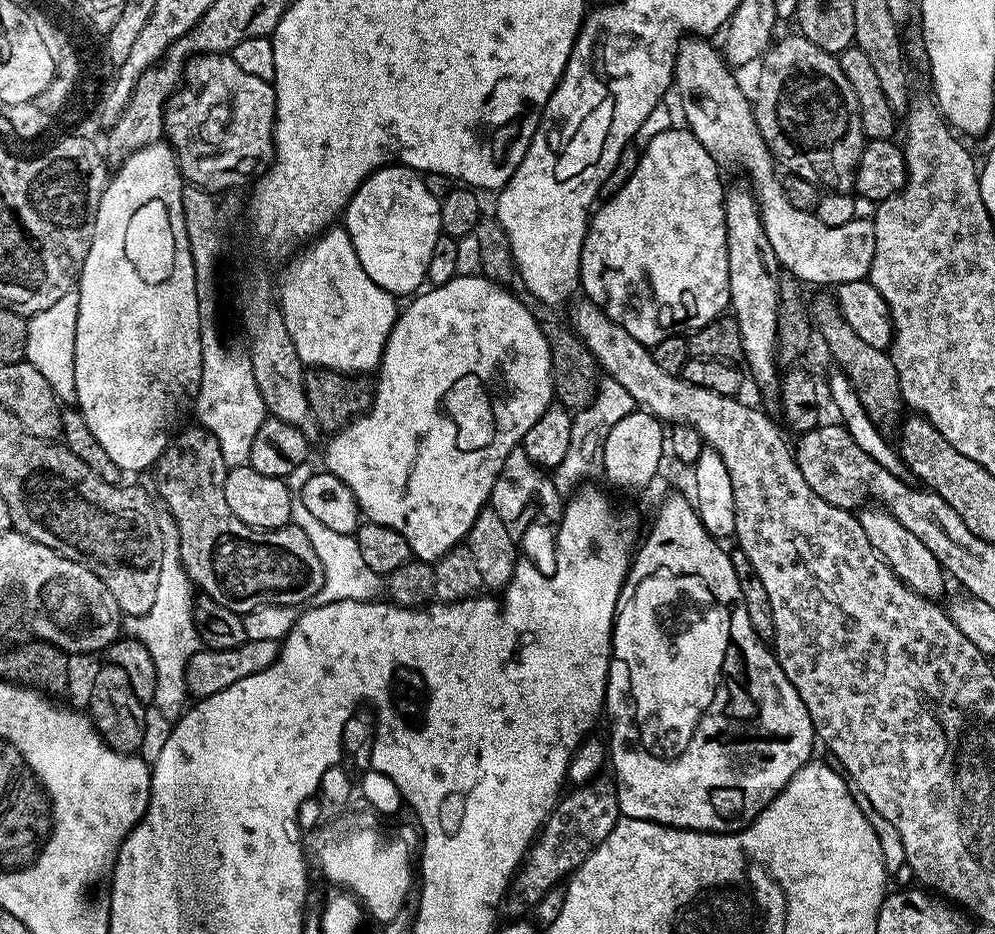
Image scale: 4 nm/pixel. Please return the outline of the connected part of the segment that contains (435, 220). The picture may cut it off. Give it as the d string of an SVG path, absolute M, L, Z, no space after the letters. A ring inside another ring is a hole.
M385 166L371 172L344 209L342 224L354 242L362 270L382 290L404 298L425 283L426 266L442 229L440 201L426 190L421 173L403 166Z

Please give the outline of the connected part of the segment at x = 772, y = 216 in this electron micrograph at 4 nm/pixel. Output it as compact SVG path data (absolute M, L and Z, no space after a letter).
M684 38L679 41L676 49L676 75L674 77L674 92L680 95L680 108L684 111L683 123L688 131L706 146L706 154L714 158L717 166L724 164L741 164L744 172L749 176L750 187L756 198L756 205L760 207L762 226L766 230L766 238L770 238L770 246L774 246L774 254L778 258L781 269L789 276L808 284L829 284L835 286L842 282L863 280L868 275L870 266L874 262L874 226L871 219L855 218L842 226L826 226L813 213L798 210L792 205L790 198L786 198L783 179L778 175L778 165L772 151L766 146L762 134L758 130L753 101L740 89L736 76L732 72L721 49L716 48L704 38Z

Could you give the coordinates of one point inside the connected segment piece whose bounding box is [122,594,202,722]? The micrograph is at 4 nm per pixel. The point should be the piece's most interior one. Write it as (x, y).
(168, 630)

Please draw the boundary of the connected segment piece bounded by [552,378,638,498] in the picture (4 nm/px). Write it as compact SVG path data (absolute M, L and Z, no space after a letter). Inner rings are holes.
M604 378L599 381L596 396L592 399L592 403L587 408L579 409L572 417L570 446L566 450L565 456L562 457L560 465L555 468L552 476L552 484L558 490L561 498L571 497L581 485L591 481L588 479L595 472L599 473L601 471L603 446L606 438L610 435L610 430L622 418L631 412L635 412L637 408L636 400L630 396L629 391L625 387L618 386L618 382L614 382L610 378Z

